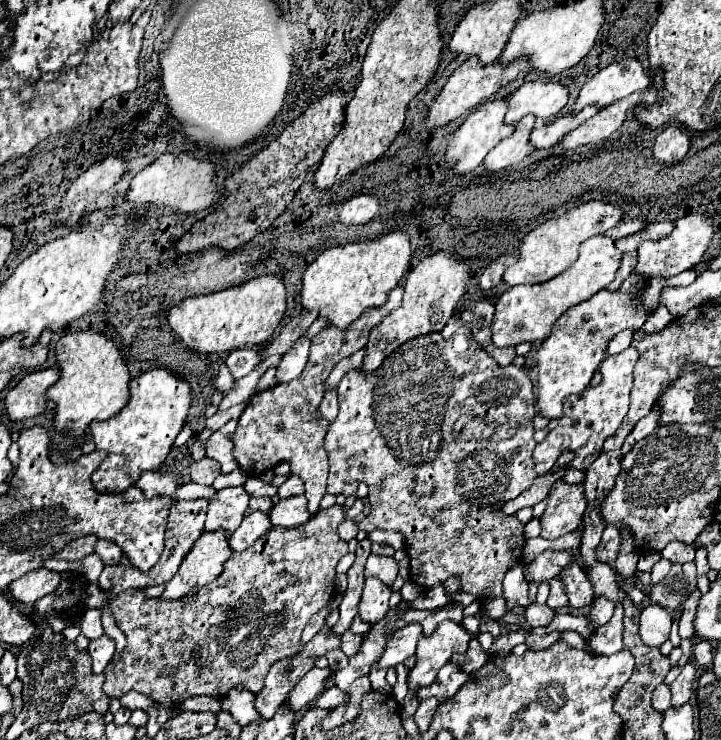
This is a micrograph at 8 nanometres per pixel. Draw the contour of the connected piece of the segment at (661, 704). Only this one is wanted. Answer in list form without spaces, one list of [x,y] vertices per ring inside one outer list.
[[[659,684],[659,686],[655,688],[653,708],[657,708],[659,712],[665,712],[667,708],[671,708],[671,690],[669,690],[667,684]]]

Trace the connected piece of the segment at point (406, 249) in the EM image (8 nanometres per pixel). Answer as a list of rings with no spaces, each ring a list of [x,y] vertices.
[[[391,232],[383,238],[329,248],[319,254],[303,274],[301,302],[305,310],[317,310],[329,324],[345,330],[353,320],[361,316],[365,308],[385,304],[387,292],[397,286],[405,270],[409,268],[411,246],[405,232]]]

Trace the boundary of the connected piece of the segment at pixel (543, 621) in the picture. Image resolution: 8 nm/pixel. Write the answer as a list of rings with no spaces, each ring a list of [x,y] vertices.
[[[531,604],[531,606],[527,606],[525,618],[527,618],[527,624],[529,624],[531,628],[537,628],[537,626],[547,626],[547,624],[551,624],[551,620],[555,618],[555,612],[553,612],[551,608],[547,608],[545,604],[543,604],[543,606]]]

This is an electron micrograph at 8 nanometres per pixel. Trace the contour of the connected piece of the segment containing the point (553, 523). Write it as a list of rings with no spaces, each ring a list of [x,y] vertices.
[[[557,482],[547,500],[547,508],[541,516],[543,538],[559,538],[569,530],[581,526],[581,516],[585,514],[585,498],[581,496],[581,484]]]

